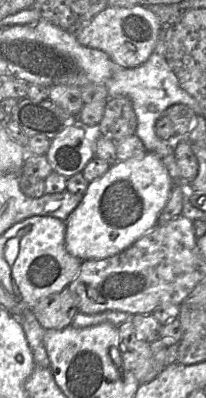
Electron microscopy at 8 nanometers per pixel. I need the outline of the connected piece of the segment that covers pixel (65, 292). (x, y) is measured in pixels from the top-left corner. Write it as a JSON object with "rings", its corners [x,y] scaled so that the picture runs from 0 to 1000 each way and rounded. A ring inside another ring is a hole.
{"rings":[[[335,721],[243,739],[136,769],[218,829],[301,827],[345,817],[379,779],[379,749]]]}

